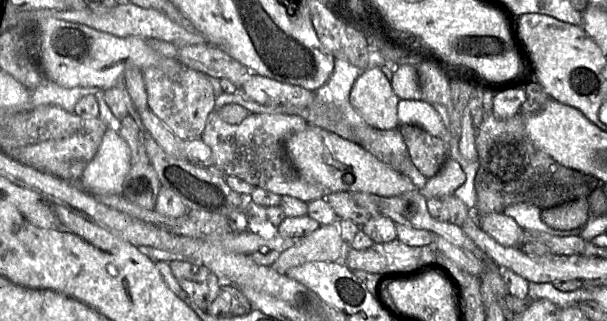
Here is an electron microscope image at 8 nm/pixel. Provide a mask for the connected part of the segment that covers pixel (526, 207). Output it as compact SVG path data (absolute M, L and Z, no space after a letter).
M530 203L510 205L502 213L513 218L524 230L534 230L554 236L575 236L581 232L581 229L562 231L549 227L541 219L541 209Z

